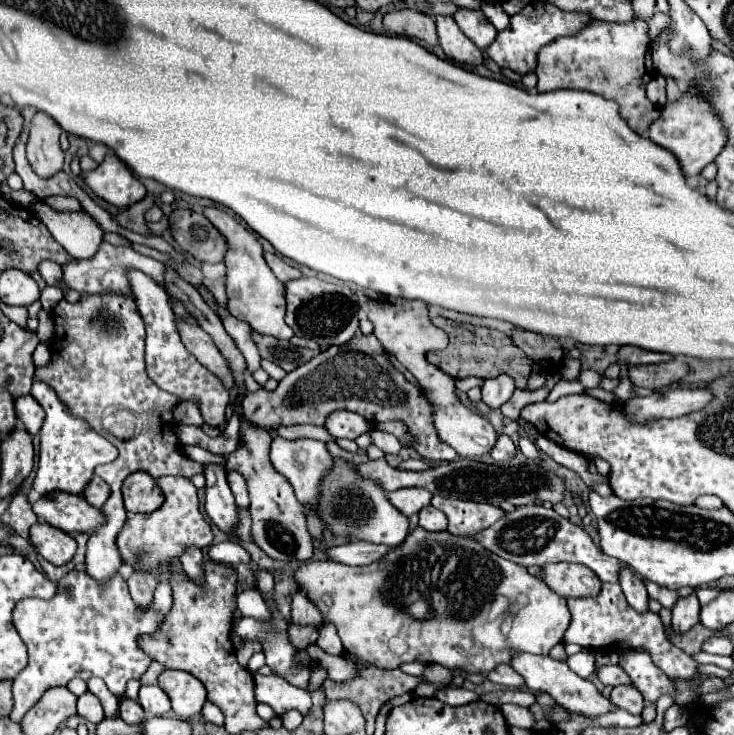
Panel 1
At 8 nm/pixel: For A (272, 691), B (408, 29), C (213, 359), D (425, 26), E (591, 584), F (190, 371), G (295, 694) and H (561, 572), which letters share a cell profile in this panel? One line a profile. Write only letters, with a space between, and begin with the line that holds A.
A G
B D
C
E H
F

